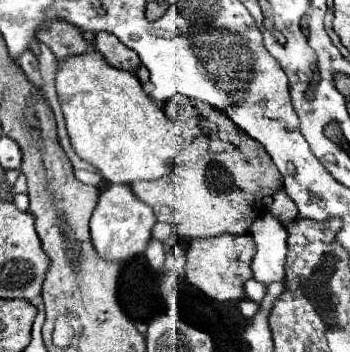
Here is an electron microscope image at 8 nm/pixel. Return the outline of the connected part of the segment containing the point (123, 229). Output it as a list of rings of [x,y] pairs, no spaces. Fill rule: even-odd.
[[[108,185],[100,193],[98,205],[90,219],[90,235],[92,235],[94,249],[106,261],[126,263],[146,251],[148,241],[152,239],[150,231],[154,223],[156,223],[154,211],[146,203],[138,201],[128,185]]]

